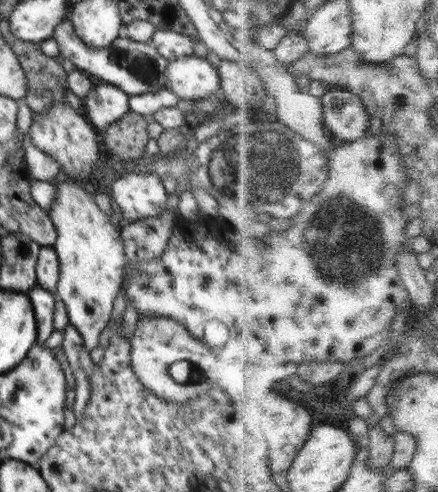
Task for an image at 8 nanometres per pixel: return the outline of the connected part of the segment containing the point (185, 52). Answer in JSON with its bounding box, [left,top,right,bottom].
[149,28,198,61]

